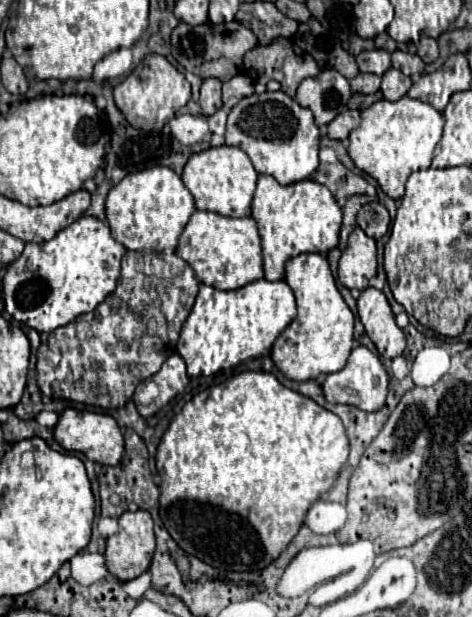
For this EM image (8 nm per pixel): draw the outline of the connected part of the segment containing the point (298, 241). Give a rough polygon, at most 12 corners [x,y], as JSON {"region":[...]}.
{"region":[[259,175],[251,203],[267,281],[339,243],[341,207],[311,179]]}

